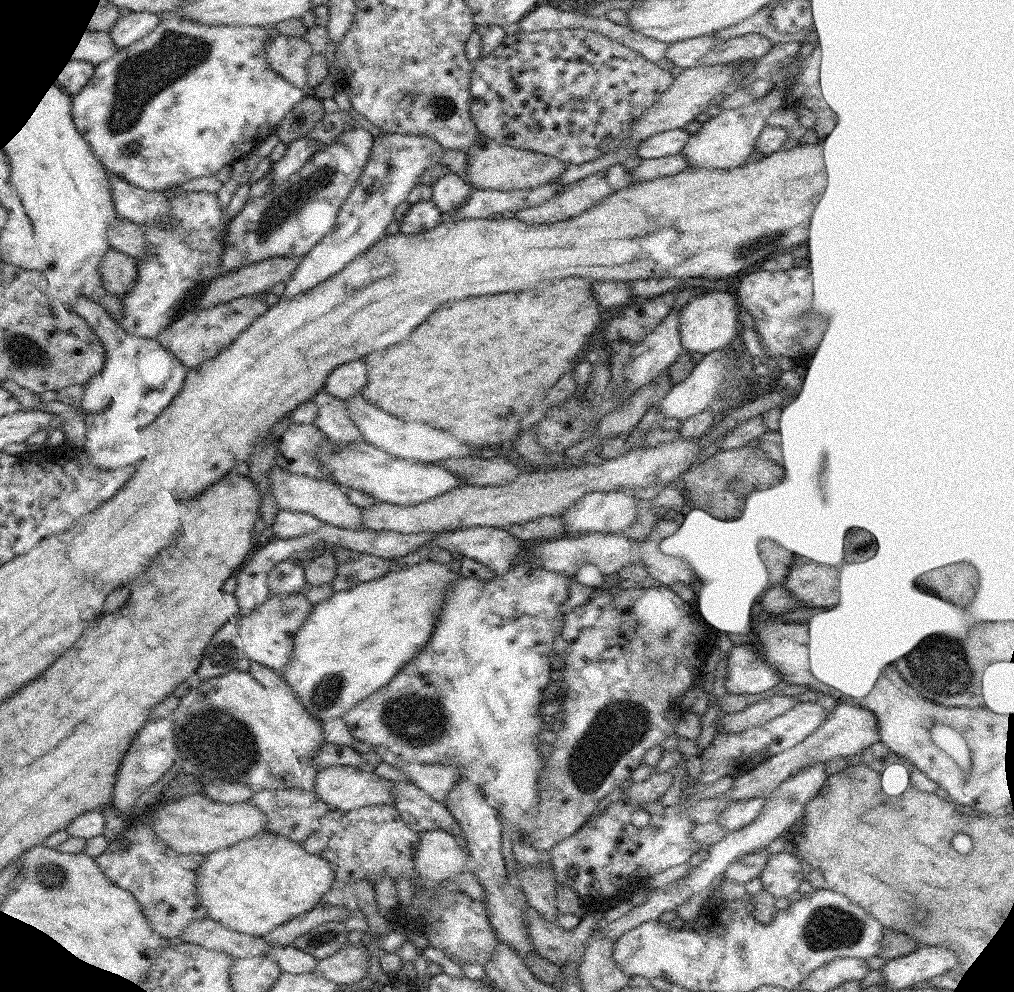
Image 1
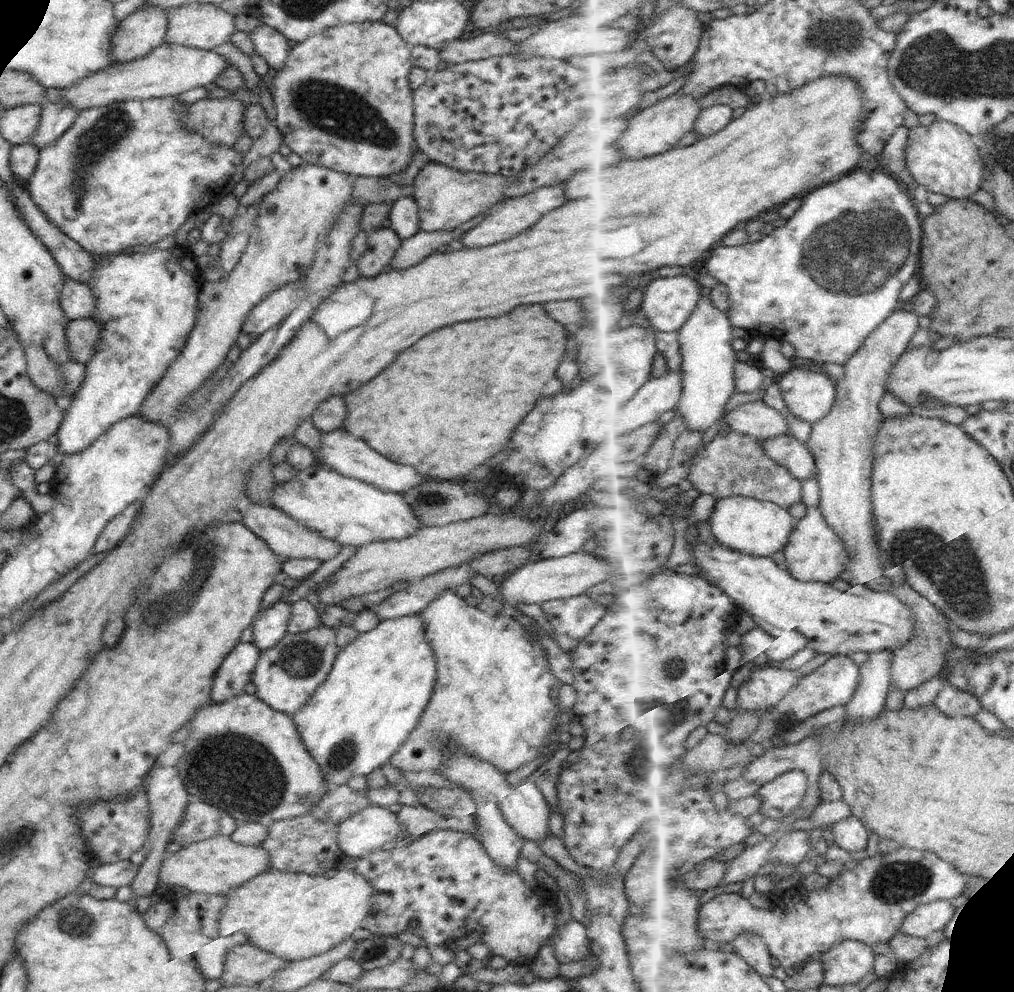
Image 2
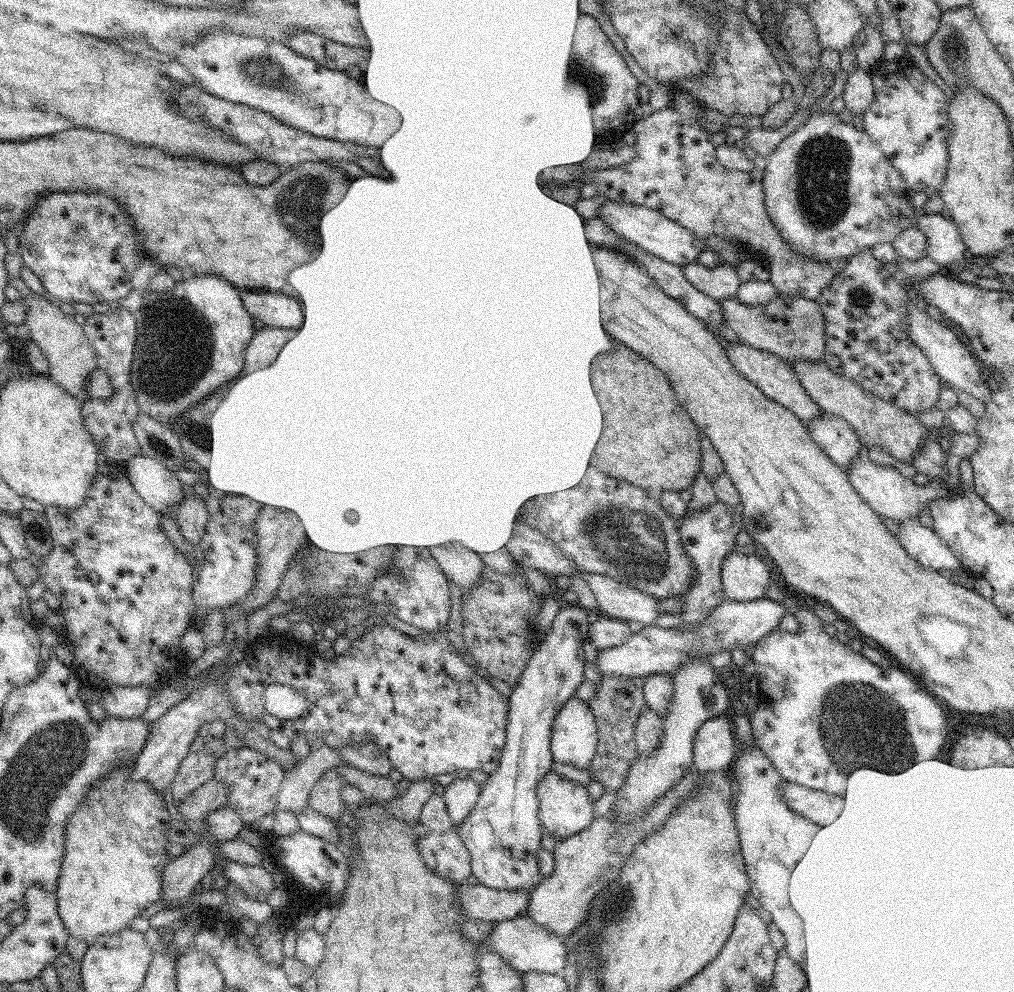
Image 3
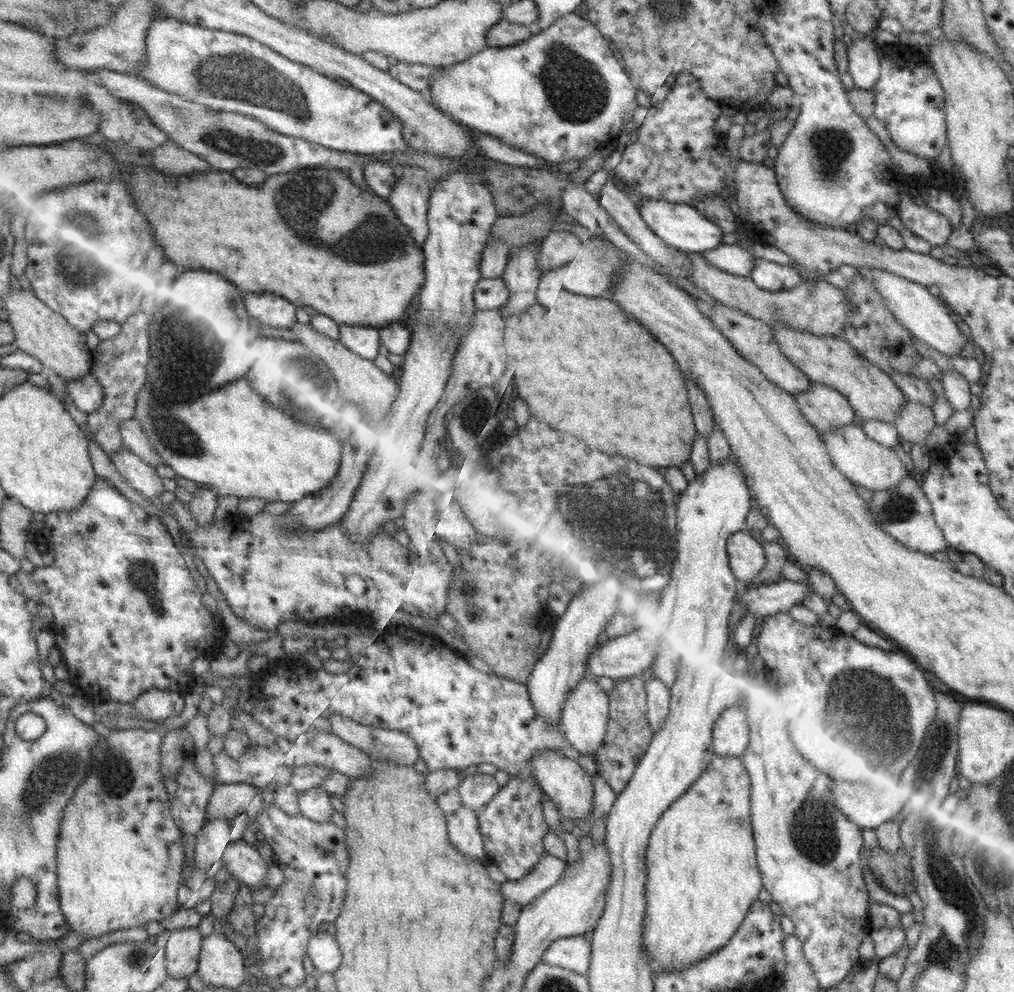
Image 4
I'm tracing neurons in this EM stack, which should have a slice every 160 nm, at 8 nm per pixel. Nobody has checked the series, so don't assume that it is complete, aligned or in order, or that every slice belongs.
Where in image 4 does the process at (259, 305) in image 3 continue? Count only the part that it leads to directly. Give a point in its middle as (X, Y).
(273, 311)

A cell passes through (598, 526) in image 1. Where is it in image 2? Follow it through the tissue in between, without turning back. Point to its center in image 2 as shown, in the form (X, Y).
(568, 536)

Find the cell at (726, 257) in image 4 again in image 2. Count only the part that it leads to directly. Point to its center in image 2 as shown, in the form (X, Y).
(375, 259)

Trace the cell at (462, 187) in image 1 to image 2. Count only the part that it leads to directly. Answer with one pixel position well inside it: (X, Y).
(404, 218)

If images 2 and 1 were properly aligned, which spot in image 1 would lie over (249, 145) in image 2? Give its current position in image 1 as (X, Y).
(301, 88)

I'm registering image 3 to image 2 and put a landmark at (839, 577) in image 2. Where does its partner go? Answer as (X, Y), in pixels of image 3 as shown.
(557, 845)

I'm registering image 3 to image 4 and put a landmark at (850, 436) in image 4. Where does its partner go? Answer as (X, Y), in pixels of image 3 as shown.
(849, 452)

